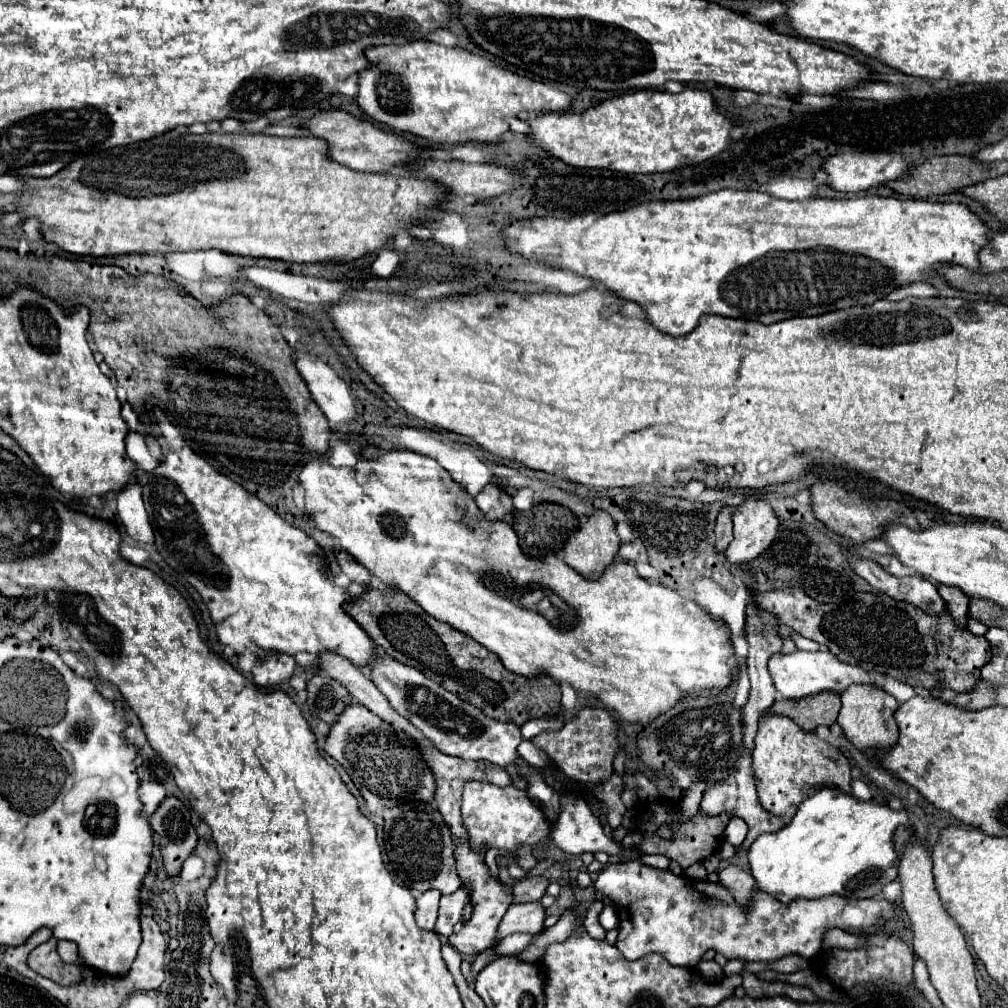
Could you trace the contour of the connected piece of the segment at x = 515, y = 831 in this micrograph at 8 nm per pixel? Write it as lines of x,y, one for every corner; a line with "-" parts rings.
466,782
462,790
462,818
470,832
470,844
476,850
500,848
514,850
518,854
516,862
522,870
532,870
536,866
536,858
532,856
532,848
540,842
546,842
550,836
550,822
544,818
542,810
534,806
524,790
514,786
494,786
486,782

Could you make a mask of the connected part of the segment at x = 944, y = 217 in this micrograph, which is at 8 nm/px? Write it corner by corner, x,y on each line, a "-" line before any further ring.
718,190
692,200
680,202
642,202
640,206
632,206
624,212
612,212
604,216
596,216
586,212
570,218
548,218
548,216
530,216
524,220
516,220
502,230
504,248
512,254
520,254
524,258
534,258
540,264
574,272
578,276
590,278
602,284
606,290
614,292
620,300
636,302
646,312
646,320
660,332
670,336
684,336
698,326
698,320
706,314
758,320
762,324
774,324
784,318
794,316
816,316
830,310
842,310
856,304
872,304
882,298
886,292
906,286
916,280
924,280
924,276
938,268
940,264
978,264
978,250
988,242
988,228
982,224
964,204
934,204
926,200
898,200
898,198
880,198
880,196
864,196
864,198
842,198
842,200
826,200
826,198
808,198
808,200
780,200
772,198
764,192
746,192
746,190

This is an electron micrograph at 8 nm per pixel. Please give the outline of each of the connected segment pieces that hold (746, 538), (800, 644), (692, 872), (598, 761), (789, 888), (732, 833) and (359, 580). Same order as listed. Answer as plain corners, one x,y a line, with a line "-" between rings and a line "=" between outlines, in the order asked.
746,500
732,514
734,540
726,548
730,564
746,564
758,558
774,540
778,530
776,512
764,500
=
782,630
782,632
780,632
780,636
782,636
782,638
790,638
790,640
794,640
794,644
796,644
796,648
798,648
798,650
810,650
810,652
820,650
820,644
818,644
818,642
812,642
812,640
808,640
808,638
802,638
802,636
800,636
800,634
796,634
796,632
=
697,862
683,871
683,875
694,880
706,880
708,872
702,862
=
584,708
580,716
564,724
562,730
540,734
532,742
554,760
554,766
560,772
564,772
568,778
572,778
578,784
584,784
588,780
600,782
610,778
614,770
612,760
622,748
618,742
618,728
614,716
608,710
598,710
598,708
=
822,788
800,804
798,812
794,814
788,826
772,834
762,834
750,846
750,874
754,876
758,890
772,894
782,904
790,904
796,898
816,900
824,896
842,896
848,900
870,898
874,894
880,894
880,890
898,874
898,854
892,844
898,826
912,826
904,810
896,812
886,804
860,802
858,798
848,796
840,790
=
732,818
730,824
724,830
724,840
728,844
732,844
732,846
740,846
744,842
744,838
746,838
746,832
748,832
746,822
742,818
=
336,550
334,554
336,554
336,560
338,560
342,572
344,572
352,582
356,582
356,584
360,584
360,586
364,586
364,588
370,588
370,572
368,572
364,566
360,566
356,560
352,560
352,556
344,554
342,550

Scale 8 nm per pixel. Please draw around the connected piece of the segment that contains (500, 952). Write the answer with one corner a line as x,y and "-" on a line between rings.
512,934
512,936
504,938
504,940
500,942
500,946
496,946
494,954
496,954
496,956
512,956
512,954
516,954
516,952
522,952
532,938
534,938
534,936
528,936
528,934

